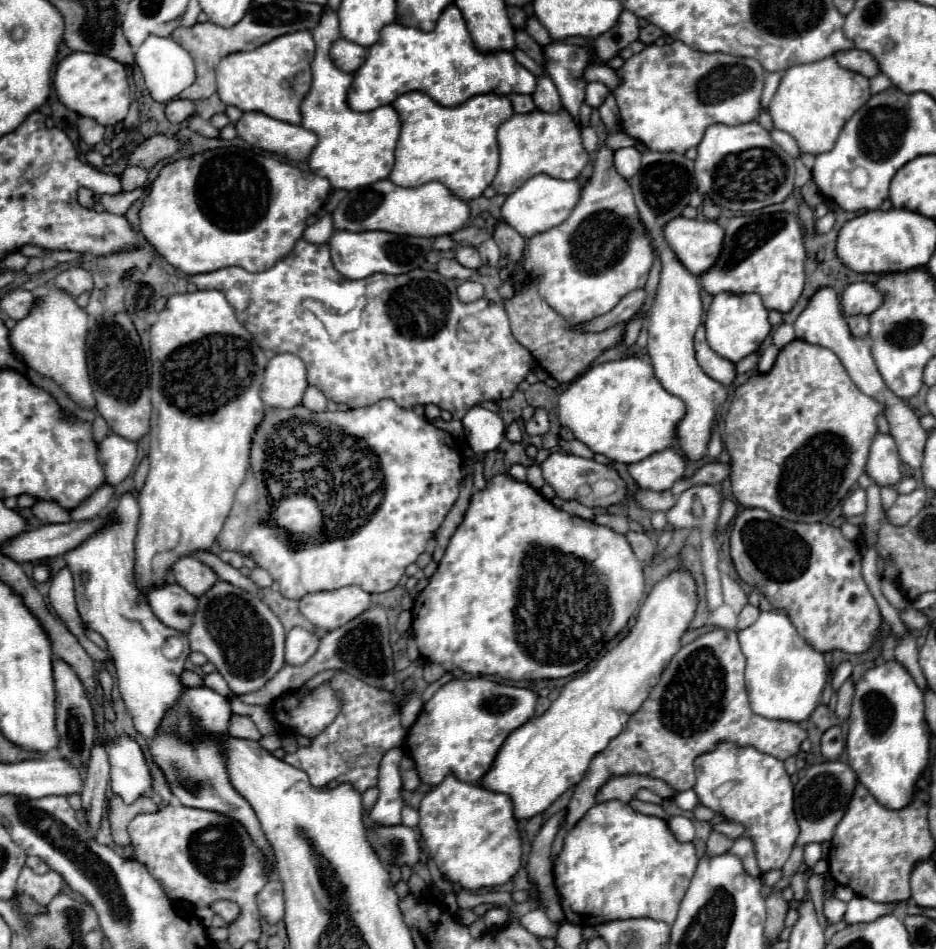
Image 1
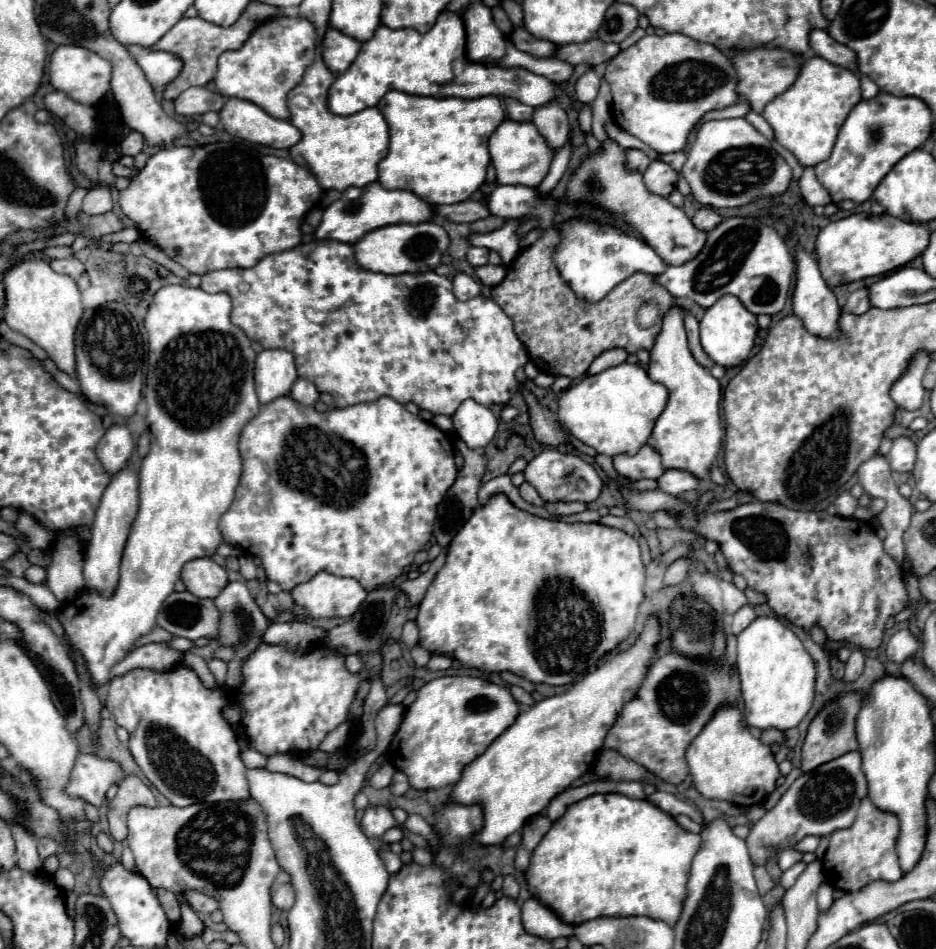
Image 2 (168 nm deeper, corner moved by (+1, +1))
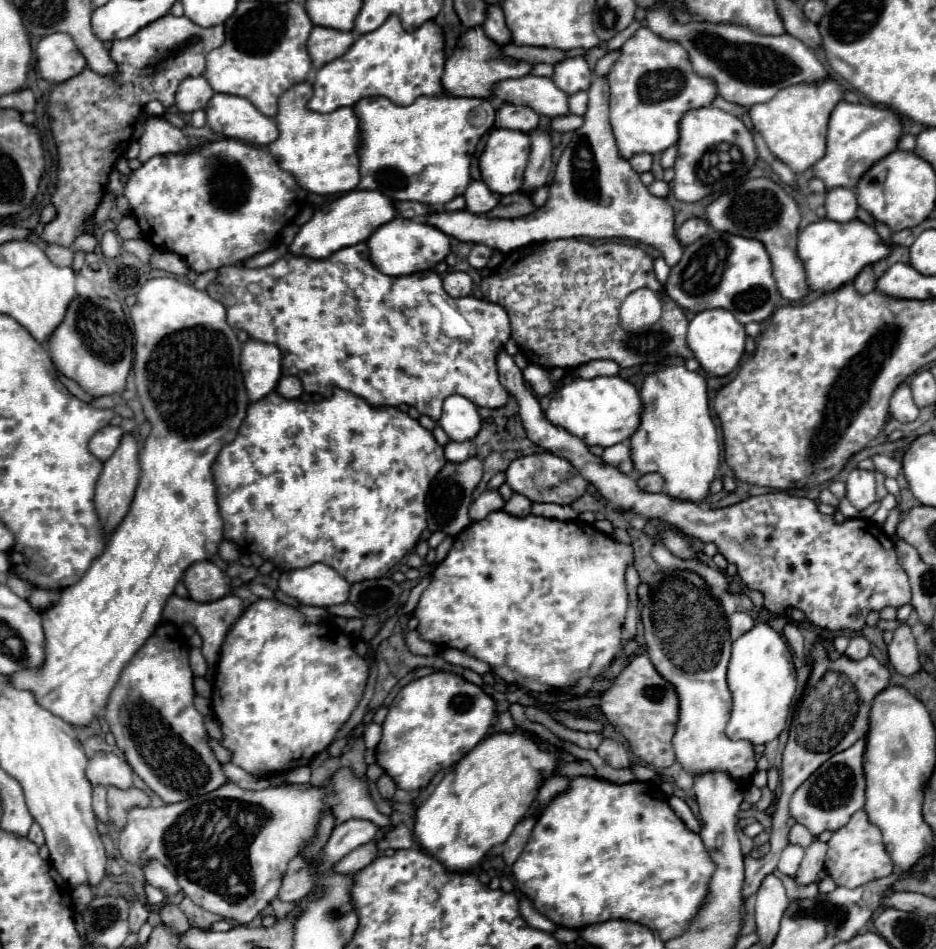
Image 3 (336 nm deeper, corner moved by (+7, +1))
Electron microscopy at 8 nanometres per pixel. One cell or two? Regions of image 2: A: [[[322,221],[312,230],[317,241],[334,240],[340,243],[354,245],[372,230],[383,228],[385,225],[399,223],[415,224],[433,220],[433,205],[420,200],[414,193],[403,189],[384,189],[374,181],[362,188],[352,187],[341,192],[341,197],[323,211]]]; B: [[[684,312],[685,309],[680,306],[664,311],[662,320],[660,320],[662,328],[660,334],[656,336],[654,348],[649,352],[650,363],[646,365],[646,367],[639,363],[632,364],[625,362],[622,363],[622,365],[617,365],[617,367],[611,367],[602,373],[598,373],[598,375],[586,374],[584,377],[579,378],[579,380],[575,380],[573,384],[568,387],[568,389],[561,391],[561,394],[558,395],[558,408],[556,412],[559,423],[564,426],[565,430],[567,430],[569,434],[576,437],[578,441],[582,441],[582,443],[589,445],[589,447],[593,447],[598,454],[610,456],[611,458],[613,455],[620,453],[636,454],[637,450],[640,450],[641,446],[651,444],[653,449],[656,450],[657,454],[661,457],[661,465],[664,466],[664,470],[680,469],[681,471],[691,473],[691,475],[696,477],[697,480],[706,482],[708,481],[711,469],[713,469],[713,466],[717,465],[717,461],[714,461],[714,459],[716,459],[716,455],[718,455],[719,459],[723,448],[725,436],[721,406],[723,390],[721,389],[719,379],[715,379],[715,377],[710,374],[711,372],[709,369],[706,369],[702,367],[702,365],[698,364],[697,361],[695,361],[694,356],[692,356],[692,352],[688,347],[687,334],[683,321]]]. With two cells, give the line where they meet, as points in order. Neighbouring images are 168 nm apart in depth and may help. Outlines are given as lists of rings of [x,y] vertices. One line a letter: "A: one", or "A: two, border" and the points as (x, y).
A: one
B: two, border (646, 367), (646, 373), (667, 391), (667, 400), (653, 423), (649, 443)

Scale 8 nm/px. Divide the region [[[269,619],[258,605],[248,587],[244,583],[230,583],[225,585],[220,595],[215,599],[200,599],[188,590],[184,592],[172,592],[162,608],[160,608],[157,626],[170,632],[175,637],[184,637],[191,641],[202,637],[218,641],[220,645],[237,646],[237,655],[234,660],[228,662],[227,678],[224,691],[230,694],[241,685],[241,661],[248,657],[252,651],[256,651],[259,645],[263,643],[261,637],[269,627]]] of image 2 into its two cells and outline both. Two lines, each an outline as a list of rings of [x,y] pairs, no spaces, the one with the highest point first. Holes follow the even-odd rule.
[[[230,583],[225,585],[220,595],[216,597],[214,604],[220,610],[221,619],[219,621],[219,636],[216,639],[220,645],[234,645],[237,646],[237,655],[234,660],[228,662],[227,678],[225,682],[224,691],[230,694],[231,691],[236,690],[237,686],[241,685],[241,661],[248,657],[252,651],[256,651],[259,645],[263,643],[261,637],[265,630],[269,627],[269,619],[258,605],[248,587],[244,583]]]
[[[188,590],[172,592],[160,608],[157,626],[175,637],[191,641],[202,637],[216,641],[219,636],[220,610],[214,600],[200,599]]]

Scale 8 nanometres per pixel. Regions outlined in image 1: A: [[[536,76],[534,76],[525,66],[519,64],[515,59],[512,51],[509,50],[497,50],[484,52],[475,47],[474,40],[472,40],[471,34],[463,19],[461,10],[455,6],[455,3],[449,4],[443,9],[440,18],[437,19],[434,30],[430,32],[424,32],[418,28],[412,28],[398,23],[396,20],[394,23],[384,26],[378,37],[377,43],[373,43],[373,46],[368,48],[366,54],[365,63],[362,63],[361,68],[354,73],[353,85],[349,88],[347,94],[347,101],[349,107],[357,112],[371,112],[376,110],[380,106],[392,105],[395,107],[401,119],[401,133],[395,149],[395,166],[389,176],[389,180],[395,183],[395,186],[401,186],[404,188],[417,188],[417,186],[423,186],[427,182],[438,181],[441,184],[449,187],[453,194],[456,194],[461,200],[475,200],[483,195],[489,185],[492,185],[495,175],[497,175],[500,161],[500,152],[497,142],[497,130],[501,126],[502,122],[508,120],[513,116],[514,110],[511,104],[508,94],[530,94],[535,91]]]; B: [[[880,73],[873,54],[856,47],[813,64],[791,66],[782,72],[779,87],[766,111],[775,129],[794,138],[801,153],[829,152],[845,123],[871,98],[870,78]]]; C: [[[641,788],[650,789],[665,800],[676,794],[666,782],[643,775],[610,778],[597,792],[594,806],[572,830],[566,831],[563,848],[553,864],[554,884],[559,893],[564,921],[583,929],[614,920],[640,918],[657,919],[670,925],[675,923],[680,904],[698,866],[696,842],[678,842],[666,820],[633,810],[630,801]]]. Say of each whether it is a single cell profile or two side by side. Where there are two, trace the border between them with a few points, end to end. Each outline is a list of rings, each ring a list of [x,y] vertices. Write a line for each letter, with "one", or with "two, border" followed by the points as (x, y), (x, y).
A: two, border (507, 96), (480, 93), (457, 105), (445, 106), (422, 91), (409, 91), (392, 105)
B: two, border (835, 57), (841, 65), (862, 73), (869, 78)
C: two, border (629, 803), (620, 800), (608, 800), (595, 804)

